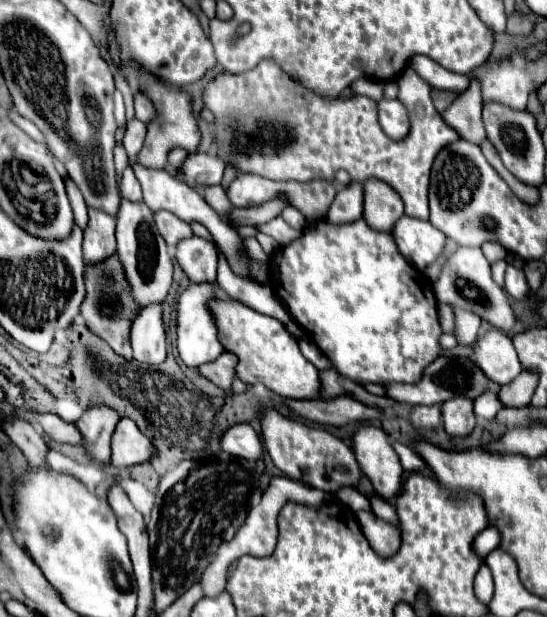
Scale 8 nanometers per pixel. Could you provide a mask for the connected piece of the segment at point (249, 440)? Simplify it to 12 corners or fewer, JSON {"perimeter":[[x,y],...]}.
{"perimeter":[[234,424],[220,436],[232,456],[258,460],[262,440],[250,424]]}

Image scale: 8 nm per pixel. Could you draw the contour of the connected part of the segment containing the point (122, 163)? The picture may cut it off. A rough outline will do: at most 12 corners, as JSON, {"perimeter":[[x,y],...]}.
{"perimeter":[[122,144],[114,148],[118,178],[128,166],[128,156]]}

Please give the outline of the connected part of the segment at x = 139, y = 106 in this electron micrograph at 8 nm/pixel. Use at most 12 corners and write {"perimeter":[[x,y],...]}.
{"perimeter":[[134,96],[136,118],[152,120],[152,102],[144,96]]}

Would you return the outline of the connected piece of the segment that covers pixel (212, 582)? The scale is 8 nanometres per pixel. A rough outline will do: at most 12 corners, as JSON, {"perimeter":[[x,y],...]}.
{"perimeter":[[286,476],[270,480],[236,536],[202,576],[208,598],[224,590],[240,556],[274,552],[286,502],[320,506],[328,494]]}

